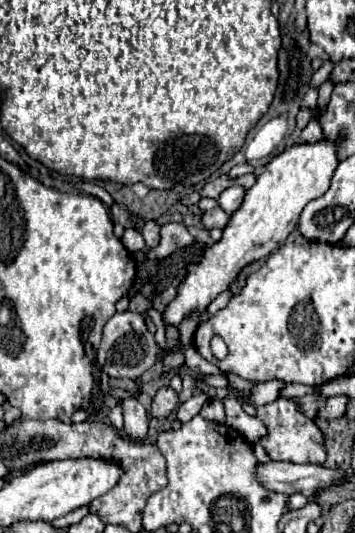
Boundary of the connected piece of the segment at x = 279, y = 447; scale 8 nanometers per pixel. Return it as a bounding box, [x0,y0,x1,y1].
[258,397,326,463]

